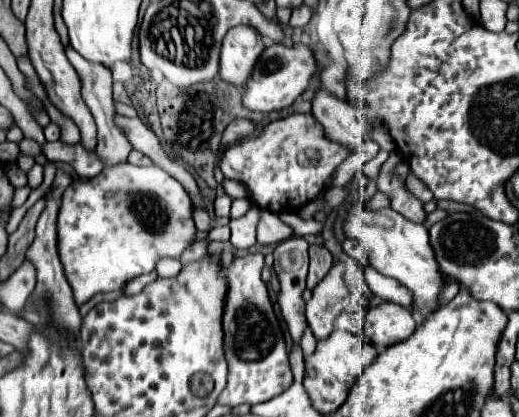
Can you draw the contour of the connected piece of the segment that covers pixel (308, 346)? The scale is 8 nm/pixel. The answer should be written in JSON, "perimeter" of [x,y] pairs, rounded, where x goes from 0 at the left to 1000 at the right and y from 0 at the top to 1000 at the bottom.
{"perimeter":[[[592,777],[588,796],[584,796],[584,811],[580,811],[580,835],[584,835],[584,849],[588,854],[595,854],[595,849],[603,849],[603,839],[607,839],[607,806],[603,806],[603,791]]]}

